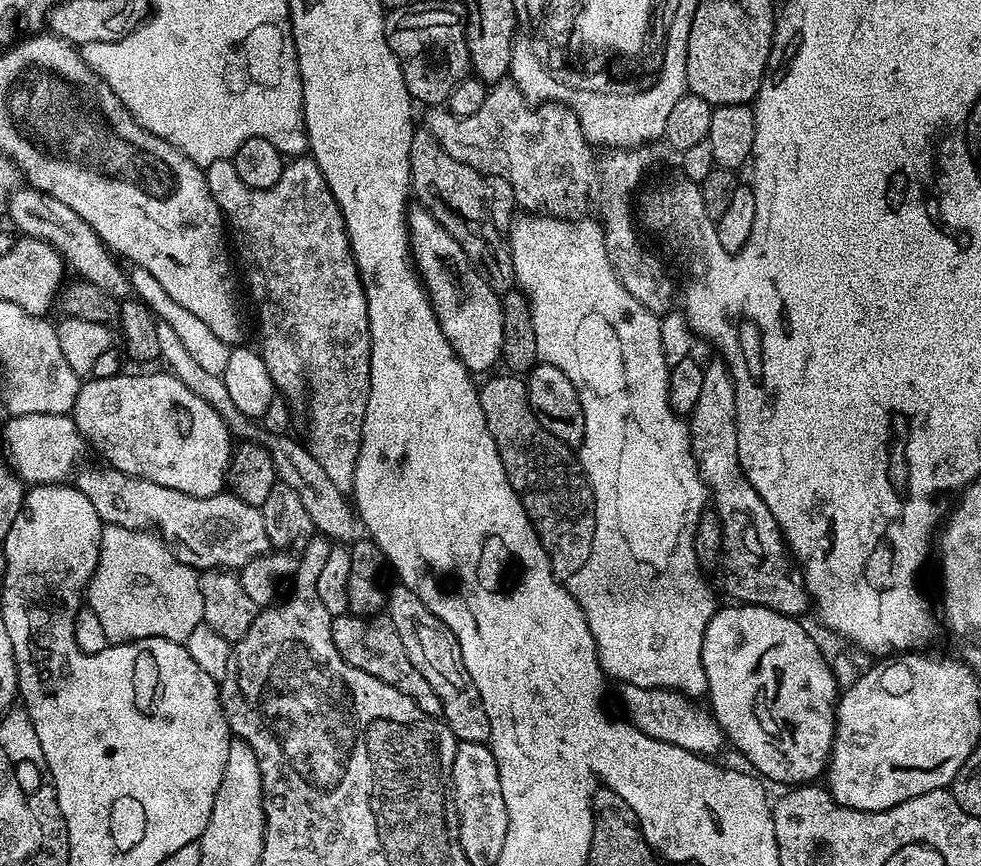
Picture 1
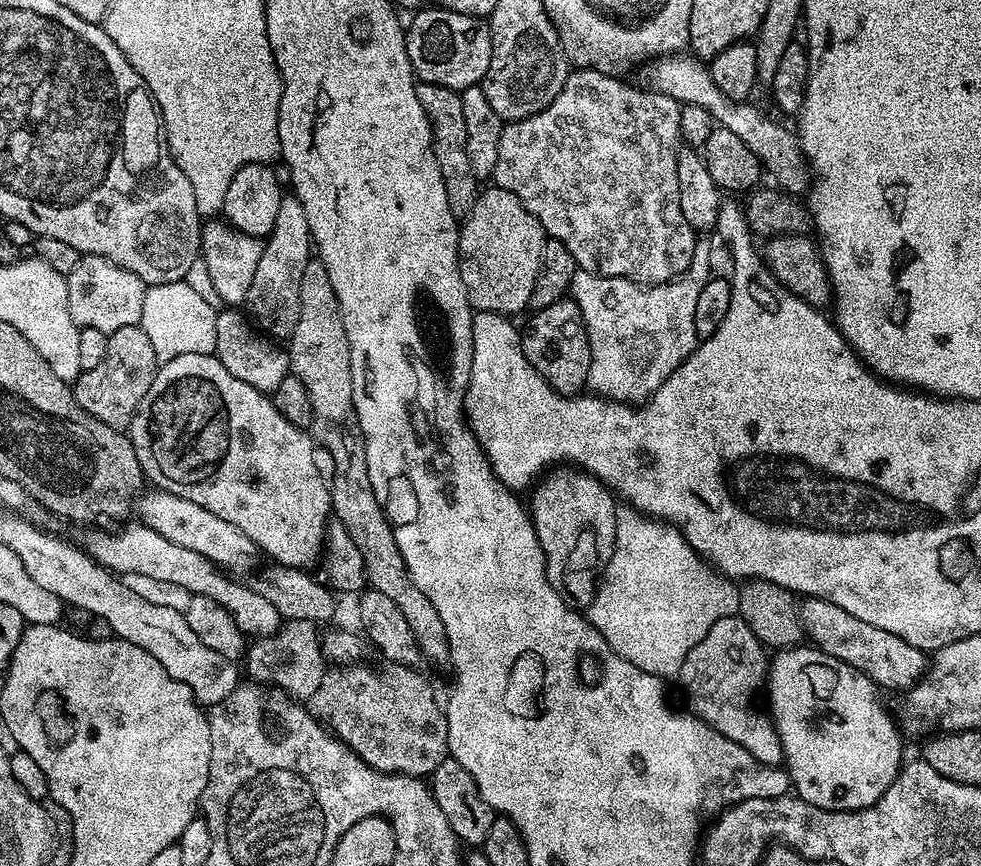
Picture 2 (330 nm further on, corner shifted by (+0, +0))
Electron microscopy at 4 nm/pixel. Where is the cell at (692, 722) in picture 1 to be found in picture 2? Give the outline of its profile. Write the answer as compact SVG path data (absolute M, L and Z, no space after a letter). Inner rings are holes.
M727 616L710 628L706 638L686 654L678 683L684 687L687 707L693 716L710 725L714 730L732 742L738 742L758 762L774 764L784 763L784 747L778 730L771 719L756 709L756 695L761 695L765 687L770 667L770 652L750 630L743 616Z

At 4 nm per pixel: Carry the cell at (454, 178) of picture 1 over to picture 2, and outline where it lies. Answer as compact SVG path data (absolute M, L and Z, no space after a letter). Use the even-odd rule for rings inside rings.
M417 83L418 102L426 110L426 118L432 123L432 149L438 158L438 170L446 182L446 198L450 198L450 210L457 218L470 214L478 195L478 181L470 170L470 154L466 154L466 122L462 111L460 92L437 84Z

